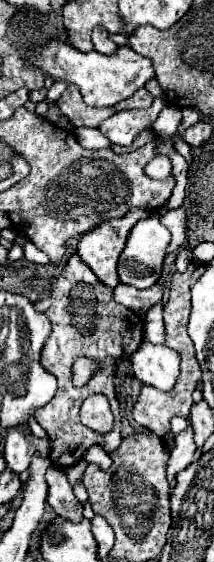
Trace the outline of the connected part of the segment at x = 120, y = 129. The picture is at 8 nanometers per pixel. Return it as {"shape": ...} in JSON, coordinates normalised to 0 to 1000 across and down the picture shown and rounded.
{"shape":[[[734,173],[692,198],[551,198],[505,208],[458,230],[495,240],[533,258],[607,258],[626,244],[673,233],[776,187],[762,173]]]}

